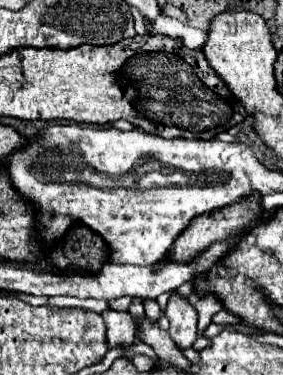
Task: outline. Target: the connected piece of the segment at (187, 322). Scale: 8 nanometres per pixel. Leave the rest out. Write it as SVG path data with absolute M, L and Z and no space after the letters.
M173 293L169 297L165 315L171 321L169 335L173 337L177 347L179 349L191 347L193 341L197 339L197 311L195 311L195 307L185 297Z

